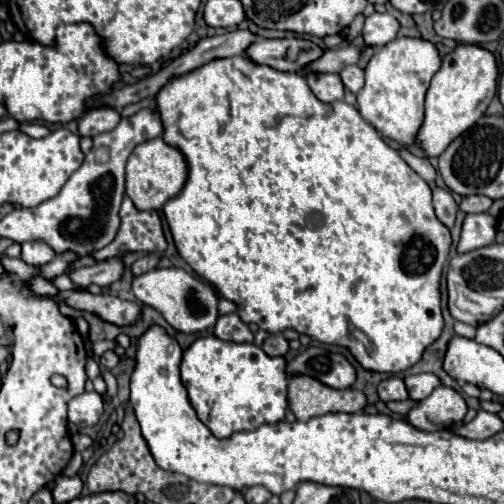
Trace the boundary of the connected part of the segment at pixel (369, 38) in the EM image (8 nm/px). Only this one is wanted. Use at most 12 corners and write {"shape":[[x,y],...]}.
{"shape":[[389,13],[365,19],[365,45],[397,37],[399,21]]}

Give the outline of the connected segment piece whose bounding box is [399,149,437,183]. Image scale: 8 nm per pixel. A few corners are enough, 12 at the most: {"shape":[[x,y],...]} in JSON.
{"shape":[[399,151],[405,163],[427,183],[433,183],[437,171],[427,159],[411,151]]}

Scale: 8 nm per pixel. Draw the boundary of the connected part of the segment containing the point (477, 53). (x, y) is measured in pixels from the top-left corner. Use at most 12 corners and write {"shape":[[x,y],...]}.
{"shape":[[445,55],[425,97],[421,149],[437,157],[497,93],[495,55]]}

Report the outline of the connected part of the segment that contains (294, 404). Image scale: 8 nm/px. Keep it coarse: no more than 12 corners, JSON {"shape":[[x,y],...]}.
{"shape":[[289,377],[289,409],[299,421],[359,413],[365,395]]}

